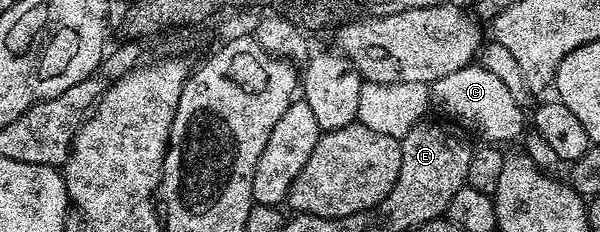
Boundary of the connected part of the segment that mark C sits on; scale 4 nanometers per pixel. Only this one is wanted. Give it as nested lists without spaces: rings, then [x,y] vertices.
[[[469,65],[447,74],[446,77],[431,84],[430,99],[435,106],[437,103],[450,118],[473,127],[484,138],[481,140],[489,144],[504,145],[507,139],[519,140],[525,134],[525,108],[516,100],[514,93],[506,89],[506,84],[499,77],[494,77],[494,73],[490,73],[490,69],[485,67]]]

